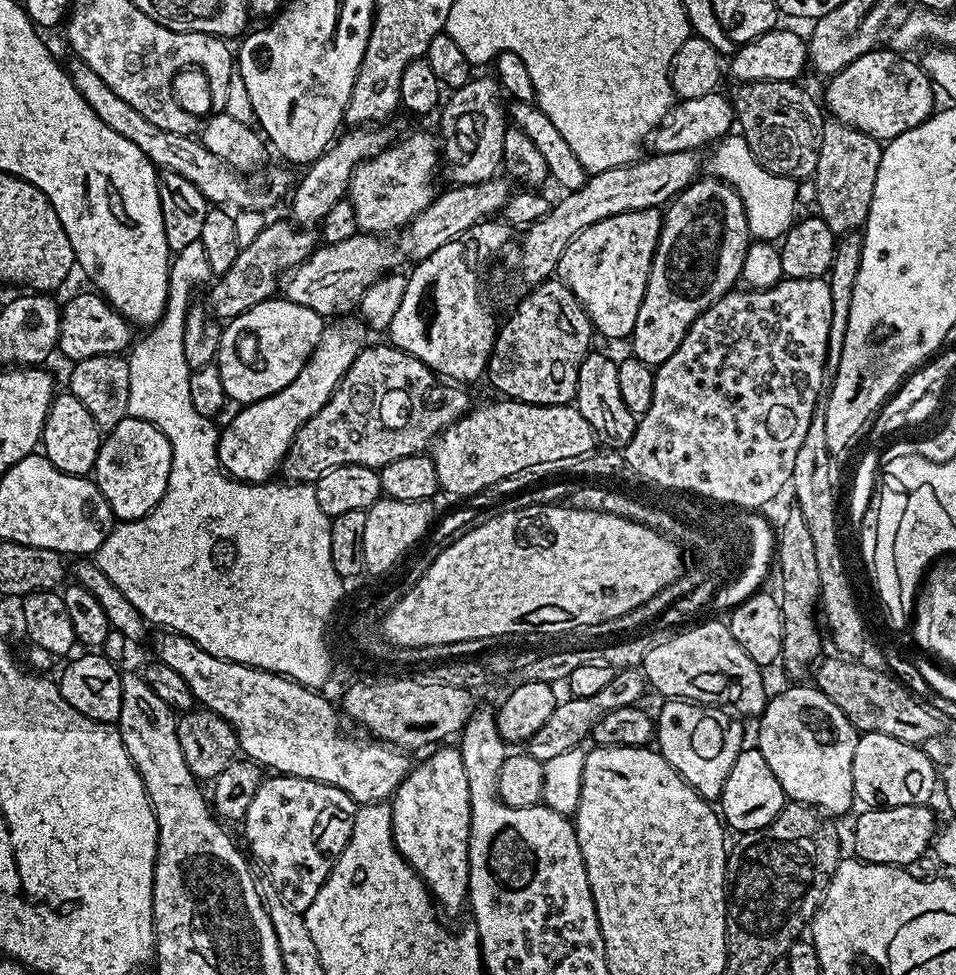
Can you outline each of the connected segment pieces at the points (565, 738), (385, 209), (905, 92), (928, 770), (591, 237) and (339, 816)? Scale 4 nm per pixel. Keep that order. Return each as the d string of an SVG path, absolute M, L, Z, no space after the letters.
M639 667L622 668L617 671L615 678L598 694L592 694L590 698L564 698L557 703L555 710L534 730L534 734L526 742L526 751L529 756L539 760L549 760L558 754L566 754L566 750L580 748L583 740L587 741L591 737L594 726L602 718L602 714L610 714L610 710L618 710L622 706L640 704L643 701L646 681L644 673Z
M412 132L405 140L397 139L377 156L354 169L346 196L352 201L356 227L361 233L395 233L422 214L422 210L426 210L426 206L436 199L436 172L438 176L442 152L437 137L433 136L428 132Z
M873 50L862 54L862 58L854 58L850 66L831 77L822 100L827 111L832 111L829 112L831 119L887 142L932 115L934 85L915 59L908 60L912 58L895 50L880 51Z
M866 732L857 739L854 746L854 794L859 803L874 808L928 804L935 792L937 795L938 768L932 764L920 746L907 744L898 738L890 738L890 734L881 732Z
M660 208L634 210L626 214L614 214L610 218L602 218L602 222L594 222L594 226L582 230L573 238L558 262L555 275L576 295L578 302L591 318L593 329L599 335L601 332L608 340L627 341L632 335L638 306L642 306L650 266L663 225L664 217Z
M272 774L269 777L269 780L268 777L261 779L254 794L254 802L250 802L250 810L246 810L242 821L244 836L248 839L247 851L252 851L264 863L263 871L275 882L280 897L289 907L295 912L304 913L310 902L318 898L318 890L322 890L337 858L348 845L348 839L352 836L352 820L356 816L358 805L350 798L350 794L317 780L283 774Z

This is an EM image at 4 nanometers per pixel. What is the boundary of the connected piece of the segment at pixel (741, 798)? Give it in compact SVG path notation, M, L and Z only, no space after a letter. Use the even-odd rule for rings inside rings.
M759 747L741 748L738 758L734 758L734 766L730 766L730 778L726 778L726 786L718 801L723 823L731 831L733 828L736 834L757 832L759 828L774 822L774 818L783 810L785 803L786 797L782 786L778 778L774 778L774 770L770 770L766 758L762 758Z

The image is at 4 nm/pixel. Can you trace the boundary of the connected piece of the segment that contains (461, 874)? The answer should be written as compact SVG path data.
M448 746L429 751L429 756L417 768L415 765L392 793L392 837L404 861L424 879L433 901L443 911L456 912L465 907L468 898L470 782L466 782L459 747L444 747Z

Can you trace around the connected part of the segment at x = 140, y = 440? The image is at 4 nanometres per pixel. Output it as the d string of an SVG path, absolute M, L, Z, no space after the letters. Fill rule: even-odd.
M127 415L118 426L107 433L100 441L98 458L94 469L94 479L106 502L110 502L110 510L117 521L137 520L157 504L168 487L166 478L170 478L170 442L150 422L142 422L138 418Z

